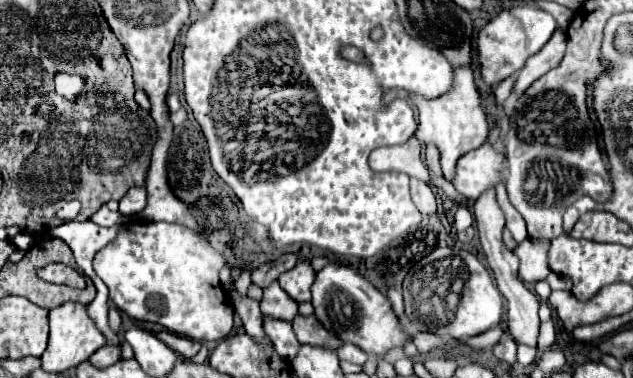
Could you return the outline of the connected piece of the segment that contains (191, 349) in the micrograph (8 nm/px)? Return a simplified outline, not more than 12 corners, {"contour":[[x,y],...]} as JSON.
{"contour":[[160,332],[174,352],[192,358],[200,350],[200,342],[176,336],[172,332]]}

